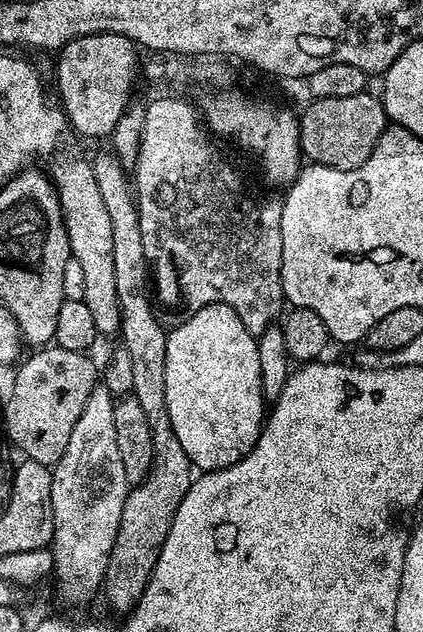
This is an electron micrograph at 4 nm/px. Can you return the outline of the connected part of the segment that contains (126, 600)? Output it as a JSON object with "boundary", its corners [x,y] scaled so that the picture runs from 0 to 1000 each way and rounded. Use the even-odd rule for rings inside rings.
{"boundary":[[[272,242],[236,244],[215,252],[222,285],[232,285],[232,297],[241,304],[241,318],[251,335],[260,340],[270,378],[270,449],[279,460],[284,483],[284,525],[293,535],[288,552],[307,557],[312,587],[317,587],[317,614],[310,628],[336,639],[345,665],[355,669],[364,725],[355,747],[336,761],[319,764],[298,785],[298,797],[288,802],[288,829],[279,829],[279,848],[270,854],[270,867],[255,881],[255,897],[246,907],[241,940],[255,945],[255,953],[284,970],[300,973],[322,959],[322,951],[336,943],[355,911],[364,905],[364,892],[374,892],[374,880],[383,873],[383,861],[392,861],[392,848],[402,848],[402,829],[411,829],[411,810],[421,810],[421,797],[430,797],[430,785],[449,778],[459,761],[459,739],[449,722],[430,710],[421,690],[411,690],[411,671],[402,671],[402,652],[392,646],[392,544],[397,522],[364,483],[364,467],[355,457],[355,429],[345,411],[345,397],[336,388],[336,361],[322,328],[322,310],[305,271],[288,261]]]}

